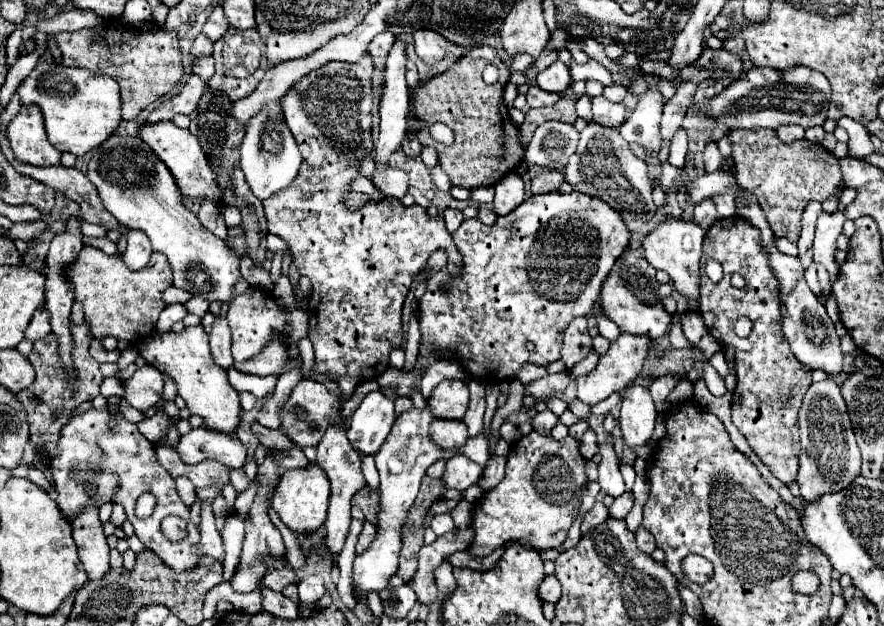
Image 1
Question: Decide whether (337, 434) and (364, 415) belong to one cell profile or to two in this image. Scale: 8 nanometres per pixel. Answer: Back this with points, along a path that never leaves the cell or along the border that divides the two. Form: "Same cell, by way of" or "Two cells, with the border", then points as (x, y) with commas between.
Two cells, with the border (359, 453), (353, 448), (349, 438), (347, 438), (348, 421), (350, 421), (355, 410), (361, 405), (363, 398), (369, 392), (376, 390)

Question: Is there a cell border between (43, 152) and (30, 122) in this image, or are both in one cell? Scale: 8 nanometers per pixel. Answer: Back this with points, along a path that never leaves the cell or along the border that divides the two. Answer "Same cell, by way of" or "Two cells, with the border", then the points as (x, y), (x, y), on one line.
Same cell, by way of (36, 125)

